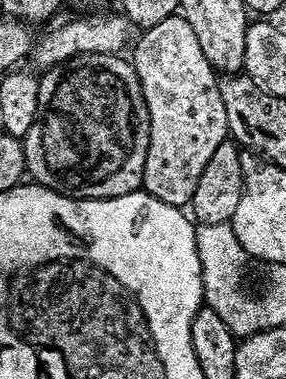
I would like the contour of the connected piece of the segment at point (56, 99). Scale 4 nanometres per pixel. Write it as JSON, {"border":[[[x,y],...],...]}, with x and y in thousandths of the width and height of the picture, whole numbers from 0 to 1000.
{"border":[[[283,142],[273,153],[248,153],[241,164],[220,164],[213,174],[182,174],[171,185],[150,187],[136,198],[140,230],[133,232],[133,296],[126,298],[126,314],[119,327],[105,327],[105,348],[80,364],[84,380],[84,435],[101,462],[115,459],[122,478],[136,488],[175,496],[196,504],[199,512],[224,512],[238,522],[395,522],[399,517],[441,517],[455,507],[493,499],[503,485],[503,435],[510,433],[510,391],[524,380],[524,306],[517,303],[517,288],[510,285],[510,264],[497,253],[497,232],[490,230],[490,214],[483,201],[469,190],[458,161],[444,150],[420,142]]]}

